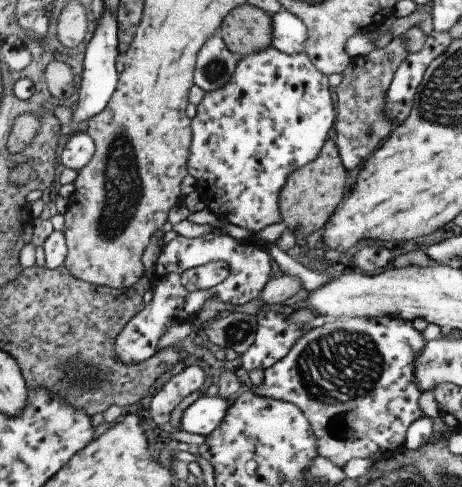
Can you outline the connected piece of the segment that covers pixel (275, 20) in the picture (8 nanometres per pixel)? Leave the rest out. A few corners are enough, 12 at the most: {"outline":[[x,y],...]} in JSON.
{"outline":[[289,10],[271,15],[271,46],[305,50],[307,28]]}

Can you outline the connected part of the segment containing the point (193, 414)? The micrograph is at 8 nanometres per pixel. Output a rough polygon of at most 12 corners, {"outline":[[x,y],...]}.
{"outline":[[203,396],[184,410],[186,432],[209,435],[228,399]]}

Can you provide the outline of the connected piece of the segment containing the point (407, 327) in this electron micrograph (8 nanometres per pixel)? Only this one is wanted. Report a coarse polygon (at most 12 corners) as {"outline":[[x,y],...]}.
{"outline":[[412,321],[306,331],[253,393],[318,455],[393,455],[424,416]]}

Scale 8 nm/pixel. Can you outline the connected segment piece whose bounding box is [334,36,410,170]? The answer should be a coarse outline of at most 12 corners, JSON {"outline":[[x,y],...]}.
{"outline":[[403,36],[352,57],[336,87],[346,170],[391,136],[383,108]]}

